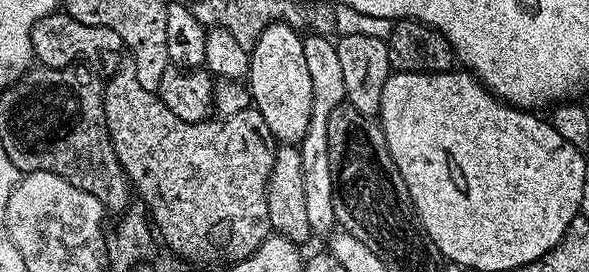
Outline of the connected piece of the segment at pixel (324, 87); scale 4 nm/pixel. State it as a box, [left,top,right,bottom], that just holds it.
[301,34,346,233]

